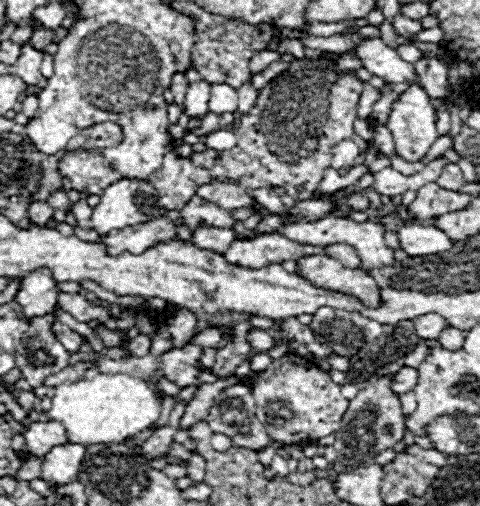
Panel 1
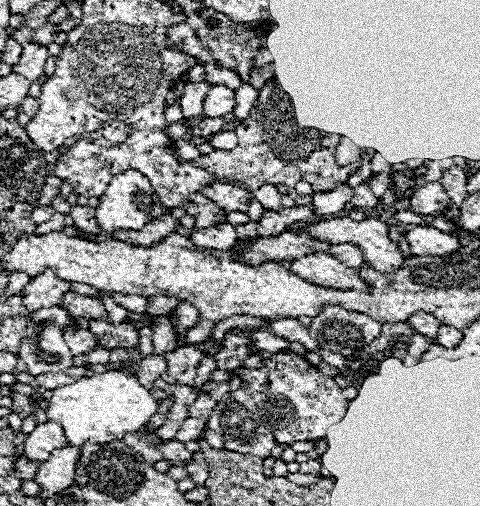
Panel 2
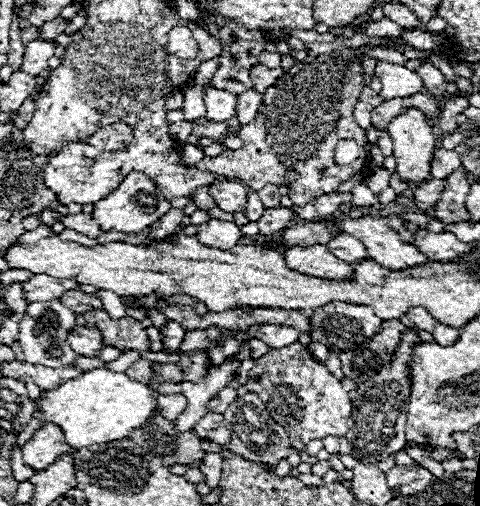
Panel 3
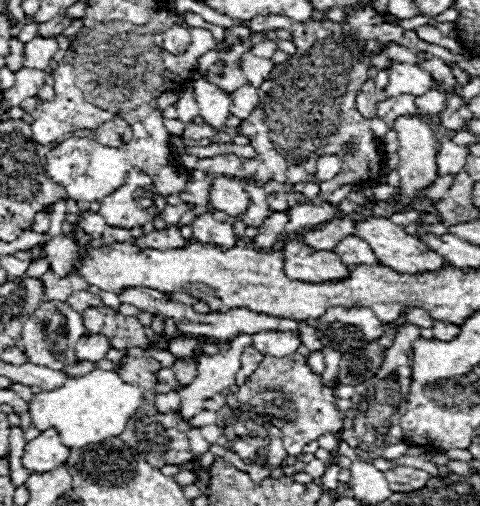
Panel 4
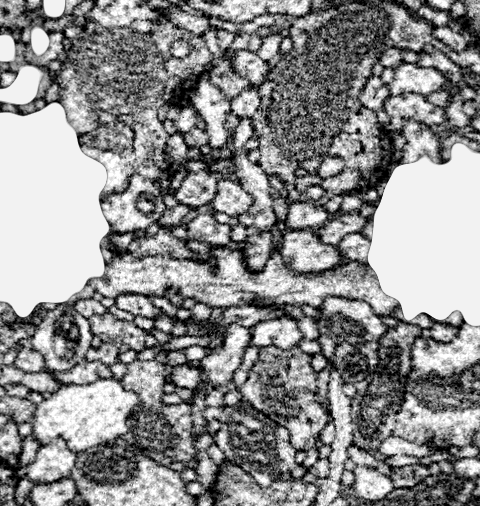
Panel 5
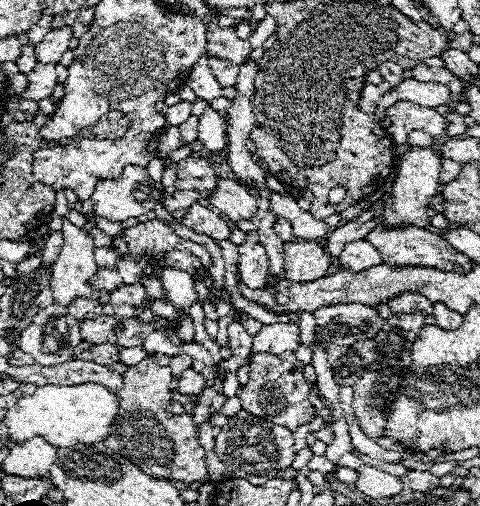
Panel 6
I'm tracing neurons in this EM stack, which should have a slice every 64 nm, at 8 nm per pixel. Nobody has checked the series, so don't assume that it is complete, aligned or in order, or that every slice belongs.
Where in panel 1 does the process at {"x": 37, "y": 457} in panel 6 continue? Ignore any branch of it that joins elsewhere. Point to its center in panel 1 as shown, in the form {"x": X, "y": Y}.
{"x": 41, "y": 437}

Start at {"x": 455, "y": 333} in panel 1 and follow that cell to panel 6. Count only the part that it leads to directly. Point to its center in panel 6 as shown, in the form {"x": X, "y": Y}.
{"x": 446, "y": 319}

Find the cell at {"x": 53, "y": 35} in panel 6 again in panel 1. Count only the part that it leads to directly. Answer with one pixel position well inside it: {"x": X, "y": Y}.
{"x": 28, "y": 67}

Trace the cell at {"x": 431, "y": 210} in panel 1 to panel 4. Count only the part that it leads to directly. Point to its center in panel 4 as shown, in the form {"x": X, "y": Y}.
{"x": 437, "y": 190}

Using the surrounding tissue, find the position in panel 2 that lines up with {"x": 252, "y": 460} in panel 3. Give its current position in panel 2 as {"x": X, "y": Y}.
{"x": 240, "y": 460}

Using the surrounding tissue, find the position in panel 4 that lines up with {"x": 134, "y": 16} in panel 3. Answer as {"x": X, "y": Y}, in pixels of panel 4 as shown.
{"x": 130, "y": 15}

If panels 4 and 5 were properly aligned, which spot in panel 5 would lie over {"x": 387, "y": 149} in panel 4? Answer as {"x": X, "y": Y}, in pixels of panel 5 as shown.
{"x": 390, "y": 146}

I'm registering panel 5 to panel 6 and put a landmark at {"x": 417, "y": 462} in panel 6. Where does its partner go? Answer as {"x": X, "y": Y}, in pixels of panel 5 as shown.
{"x": 410, "y": 460}

